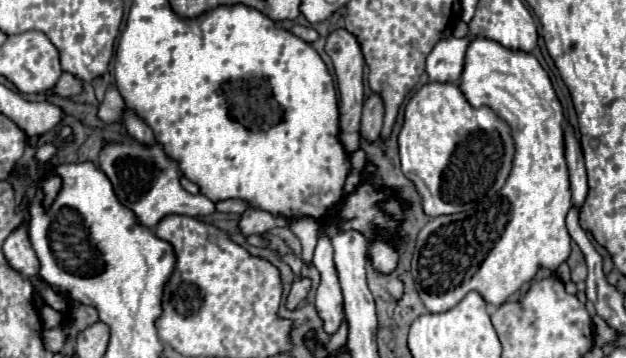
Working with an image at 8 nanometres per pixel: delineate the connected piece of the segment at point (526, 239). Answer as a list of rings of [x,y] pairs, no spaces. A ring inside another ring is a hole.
[[[474,38],[466,50],[458,88],[470,106],[488,106],[510,126],[516,152],[512,172],[490,208],[436,216],[420,230],[412,278],[432,314],[454,308],[470,290],[476,290],[488,304],[500,306],[540,268],[556,270],[570,256],[566,214],[572,202],[564,158],[564,114],[546,70],[532,54],[508,50],[488,38]]]

